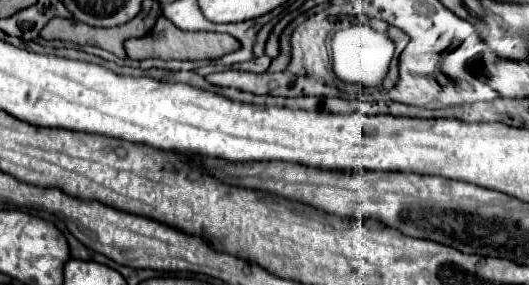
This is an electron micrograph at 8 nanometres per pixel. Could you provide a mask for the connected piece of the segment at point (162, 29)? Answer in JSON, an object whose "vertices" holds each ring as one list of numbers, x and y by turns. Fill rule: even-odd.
{"vertices":[[161,16,155,24,155,28,143,36,143,38,131,38,125,42,127,56,131,60,145,60,145,58,161,58,161,60,215,60,229,52,235,52,241,48,241,42,229,34,217,34,217,32,185,32,179,30,171,20,165,20]]}

